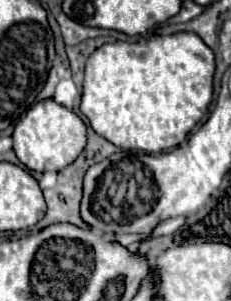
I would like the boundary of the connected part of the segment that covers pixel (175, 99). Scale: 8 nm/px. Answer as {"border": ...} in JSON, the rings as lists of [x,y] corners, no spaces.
{"border":[[[195,33],[151,37],[137,43],[107,43],[87,59],[81,113],[89,119],[95,133],[107,137],[117,147],[125,151],[161,153],[177,147],[207,113],[213,99],[213,75],[213,51]]]}

